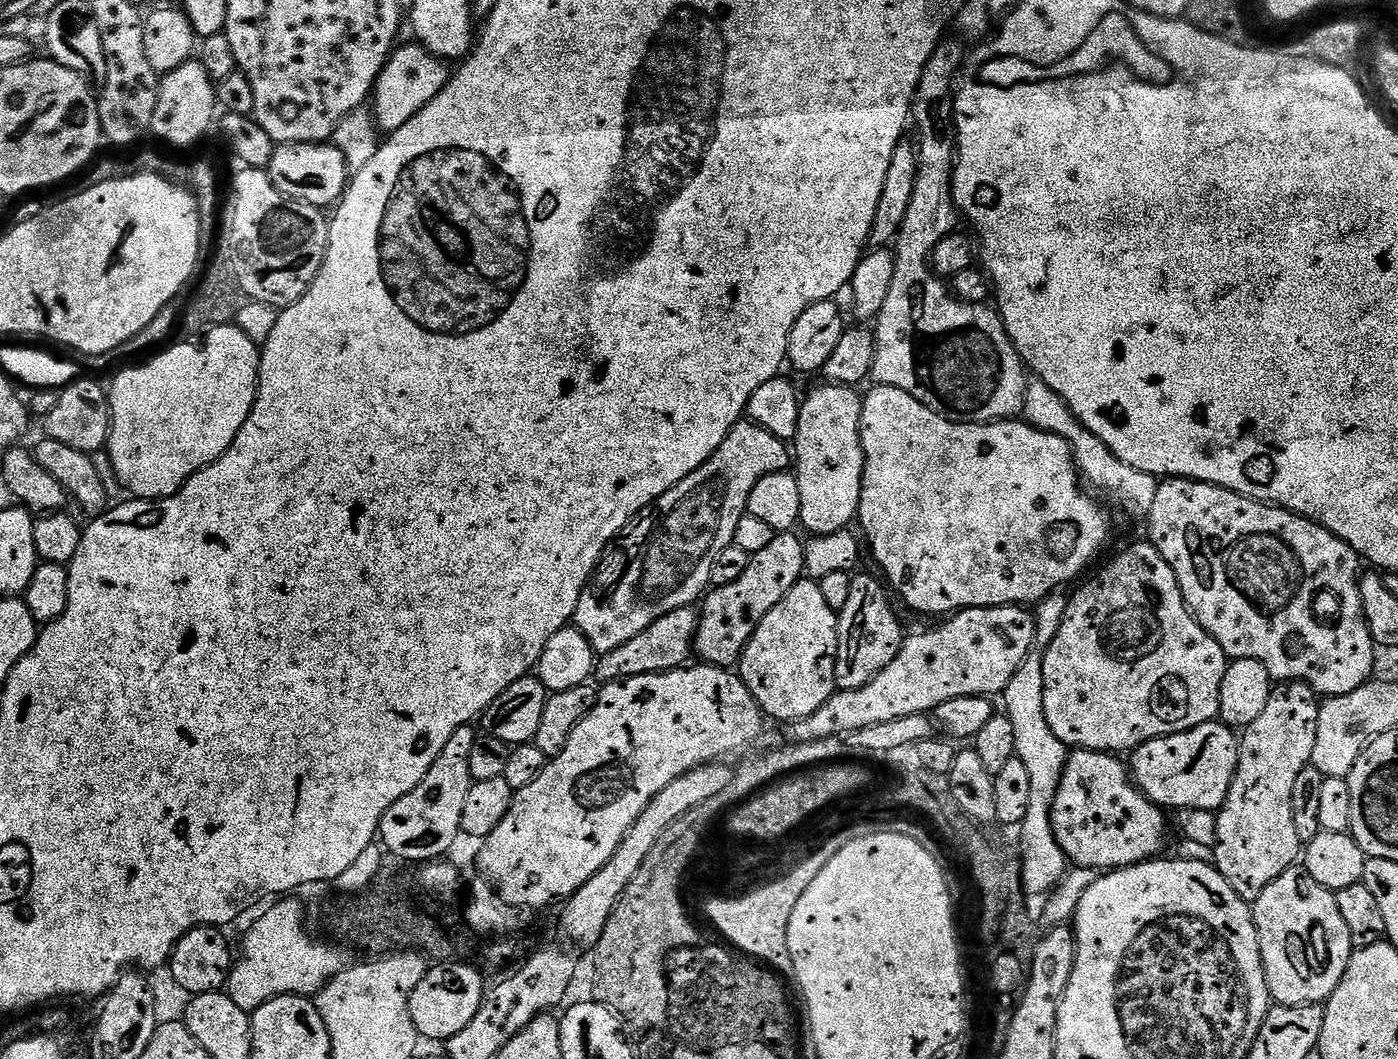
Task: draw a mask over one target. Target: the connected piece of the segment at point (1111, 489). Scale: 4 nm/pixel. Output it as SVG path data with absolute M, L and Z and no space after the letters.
M1039 382L1029 383L1022 416L1027 423L1034 425L1038 430L1052 432L1055 436L1064 439L1072 451L1076 471L1089 489L1097 488L1098 491L1105 492L1118 507L1125 508L1132 516L1147 517L1150 506L1154 506L1157 477L1142 470L1134 470L1134 466L1126 466L1126 462L1119 460L1108 449L1106 442L1102 442L1102 438L1090 434L1090 430L1086 430L1086 426L1082 426L1078 418L1074 418L1070 406L1066 406L1066 402L1061 396L1054 394L1050 386Z

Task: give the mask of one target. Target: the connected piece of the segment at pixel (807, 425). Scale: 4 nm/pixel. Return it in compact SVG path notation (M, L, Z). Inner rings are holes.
M824 382L821 385L821 388L814 389L809 396L803 397L798 414L798 434L794 441L794 475L798 482L798 494L802 497L800 524L812 536L843 532L851 525L848 524L851 520L853 523L857 519L864 477L864 451L860 437L864 402L861 393L846 384Z

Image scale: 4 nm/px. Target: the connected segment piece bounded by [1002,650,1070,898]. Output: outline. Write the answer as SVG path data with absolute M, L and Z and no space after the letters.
M1033 650L1028 653L1022 666L1010 678L1002 693L1003 711L1014 726L1014 746L1016 759L1026 765L1030 774L1030 807L1026 809L1026 818L1018 826L1020 832L1020 883L1023 891L1037 898L1043 898L1056 887L1066 871L1064 851L1052 833L1052 803L1054 794L1060 785L1060 776L1068 764L1070 749L1058 742L1054 730L1046 723L1046 709L1042 707L1042 662L1043 655Z

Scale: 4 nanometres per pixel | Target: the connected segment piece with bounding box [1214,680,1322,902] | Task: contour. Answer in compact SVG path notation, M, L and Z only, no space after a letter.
M1297 680L1277 683L1262 714L1239 737L1238 770L1226 802L1214 816L1214 867L1243 900L1257 900L1274 878L1301 859L1302 845L1298 830L1294 830L1290 797L1298 774L1312 763L1321 703L1309 684Z

